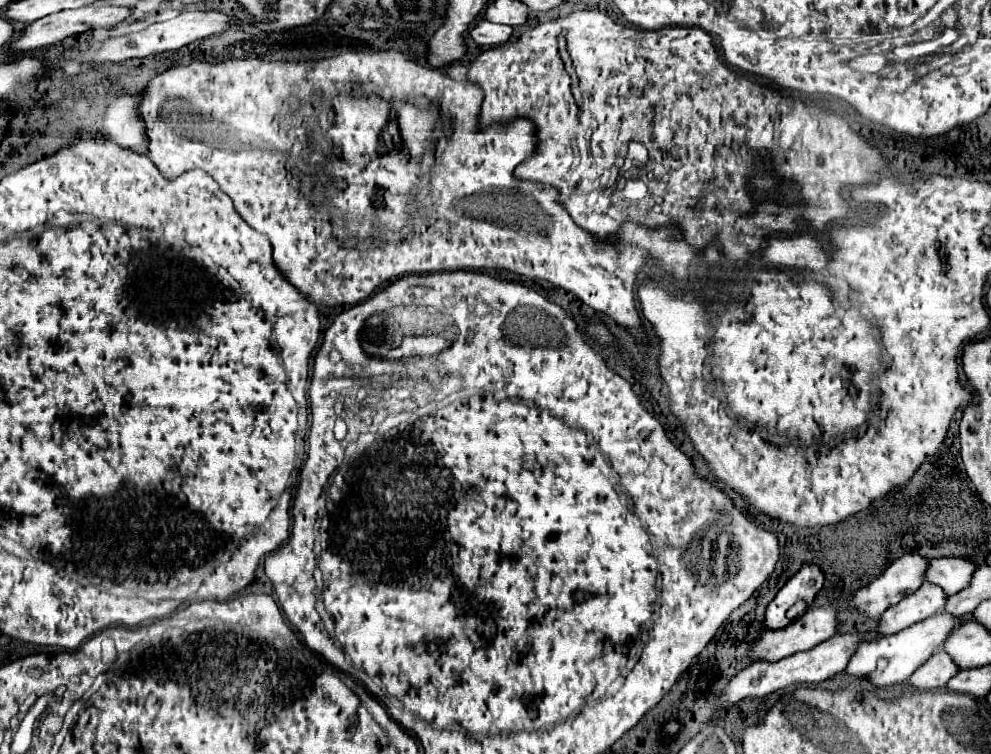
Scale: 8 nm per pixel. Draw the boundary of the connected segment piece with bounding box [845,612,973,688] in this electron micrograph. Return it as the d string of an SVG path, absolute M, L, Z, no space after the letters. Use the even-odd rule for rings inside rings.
M941 612L941 614L935 614L935 616L927 618L927 620L923 620L923 622L913 624L913 626L909 626L909 628L897 632L897 634L883 636L881 640L875 640L875 642L867 642L853 654L853 658L851 658L849 666L845 668L845 672L849 676L869 678L871 684L875 684L879 688L903 682L919 666L923 666L923 662L927 662L937 648L943 646L943 642L949 638L949 634L955 628L959 628L963 622L969 622L969 620L973 620L973 614L965 614L963 618L955 618L953 614Z

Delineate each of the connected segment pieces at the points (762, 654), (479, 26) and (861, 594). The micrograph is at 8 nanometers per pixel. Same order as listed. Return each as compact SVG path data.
M827 604L827 606L819 606L819 608L809 608L803 616L799 616L795 622L791 622L789 626L785 628L779 628L779 630L767 630L761 634L761 638L757 640L757 644L753 646L753 650L749 652L751 660L765 660L765 662L775 662L775 660L781 660L785 656L791 656L795 652L803 652L803 650L811 650L813 646L821 644L823 640L831 638L837 628L839 628L839 622L837 622L837 612L839 608L835 604Z
M479 20L471 30L469 36L483 46L501 46L503 42L509 42L513 36L513 28L505 24L493 24L487 20Z
M905 554L897 558L877 580L855 592L853 606L869 618L881 616L887 608L899 604L925 582L927 566L929 560L921 554Z

